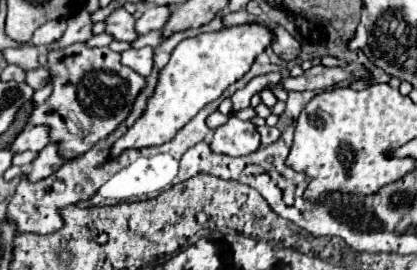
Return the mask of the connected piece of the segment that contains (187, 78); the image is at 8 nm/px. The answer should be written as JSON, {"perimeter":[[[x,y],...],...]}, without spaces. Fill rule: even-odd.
{"perimeter":[[[230,26],[220,32],[200,34],[196,38],[182,40],[168,64],[158,74],[158,84],[152,98],[146,102],[144,114],[134,122],[128,132],[110,146],[108,160],[116,160],[124,150],[158,146],[176,136],[176,132],[188,124],[206,104],[220,98],[222,92],[240,80],[252,66],[256,54],[266,50],[274,40],[274,34],[264,26]]]}

